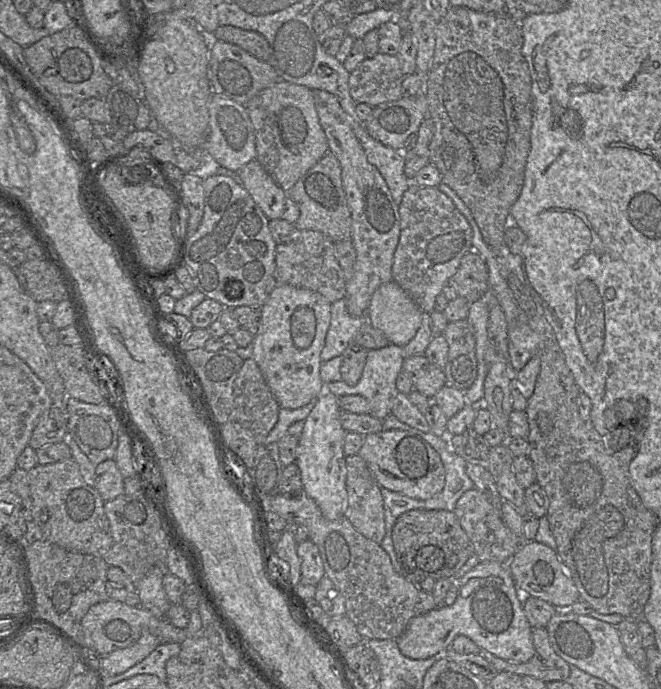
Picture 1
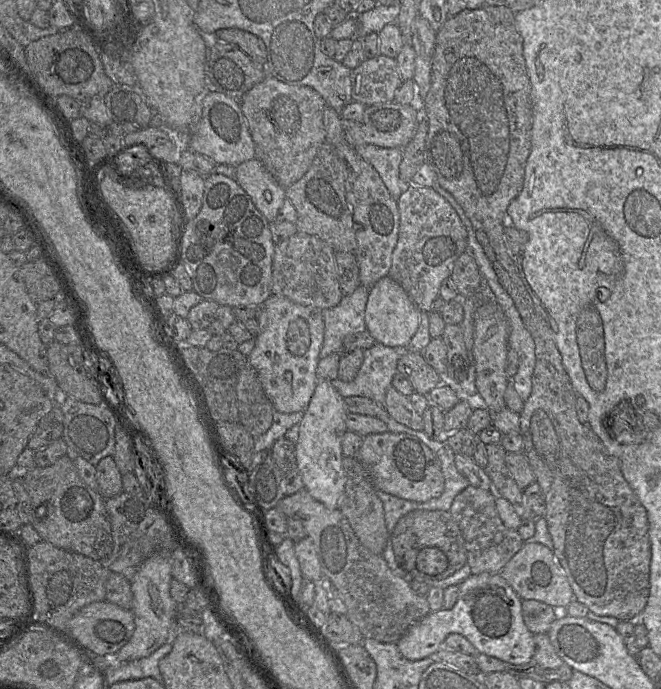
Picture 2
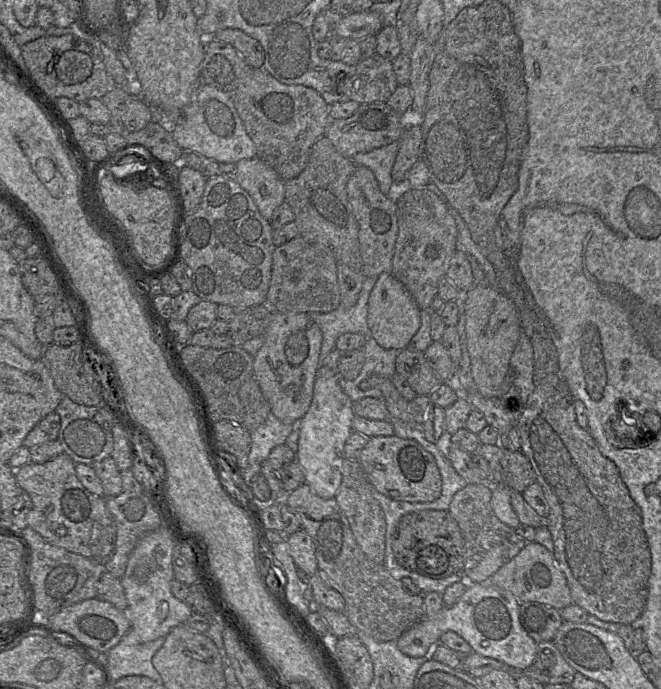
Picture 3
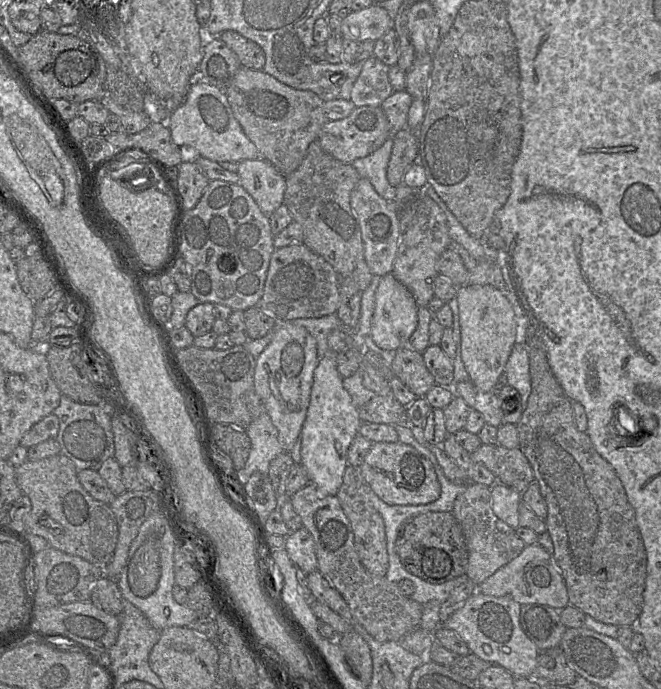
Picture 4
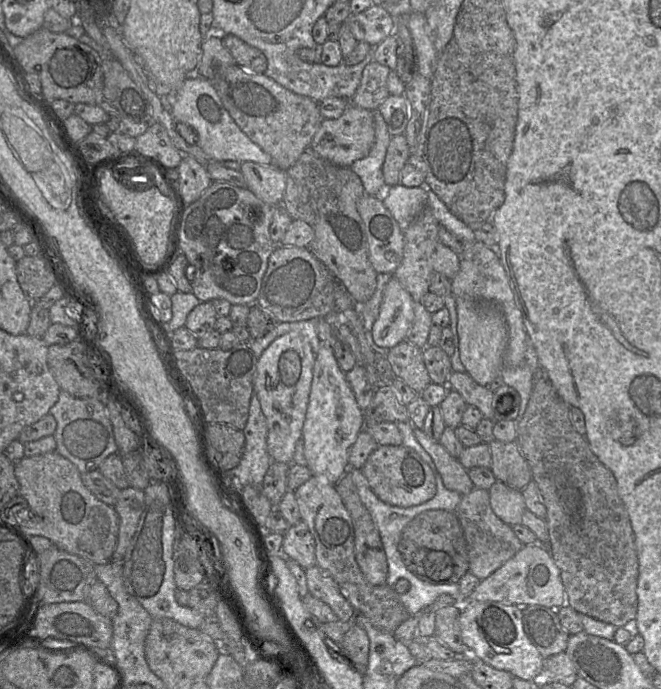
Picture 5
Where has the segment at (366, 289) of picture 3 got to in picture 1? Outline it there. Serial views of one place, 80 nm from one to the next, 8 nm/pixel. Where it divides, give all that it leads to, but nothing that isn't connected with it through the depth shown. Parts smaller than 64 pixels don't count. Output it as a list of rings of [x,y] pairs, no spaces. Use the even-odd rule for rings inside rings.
[[[344,299],[331,304],[330,325],[321,351],[321,363],[340,356],[353,342],[356,332],[367,323],[367,316],[355,317],[349,314]]]

